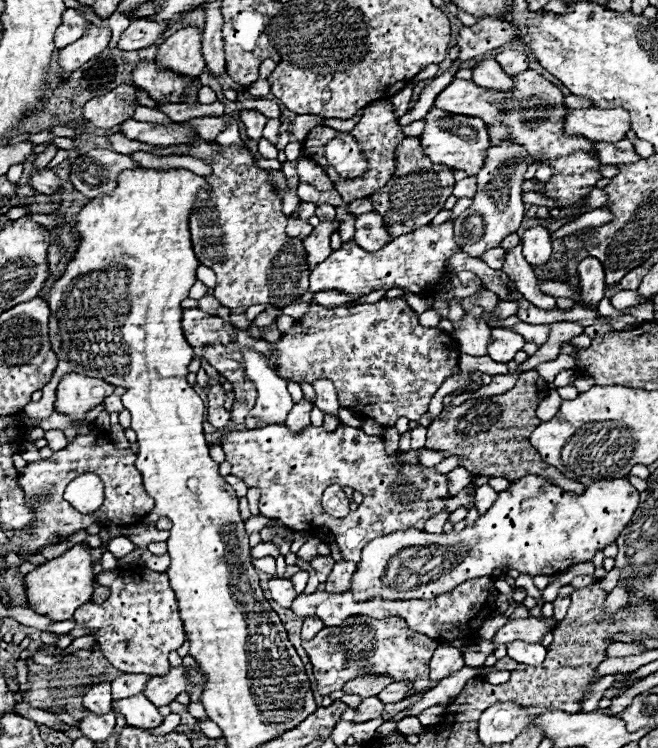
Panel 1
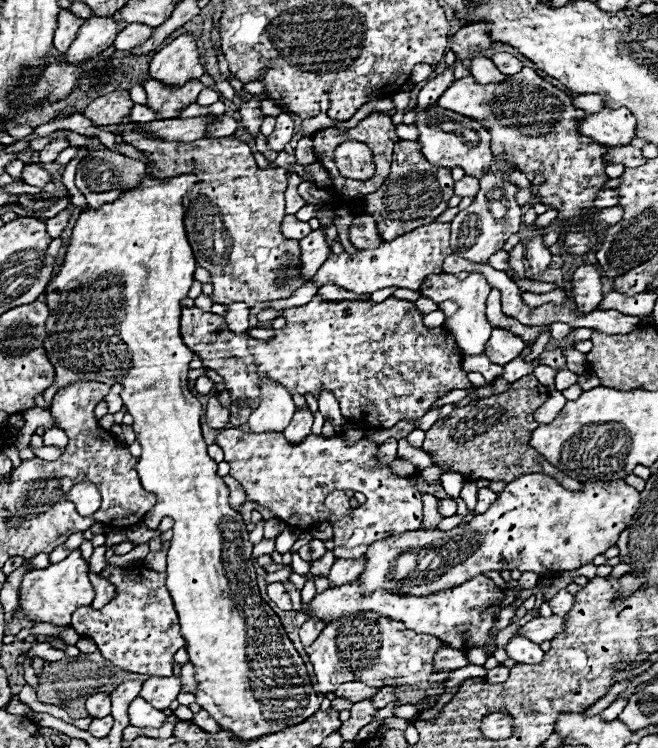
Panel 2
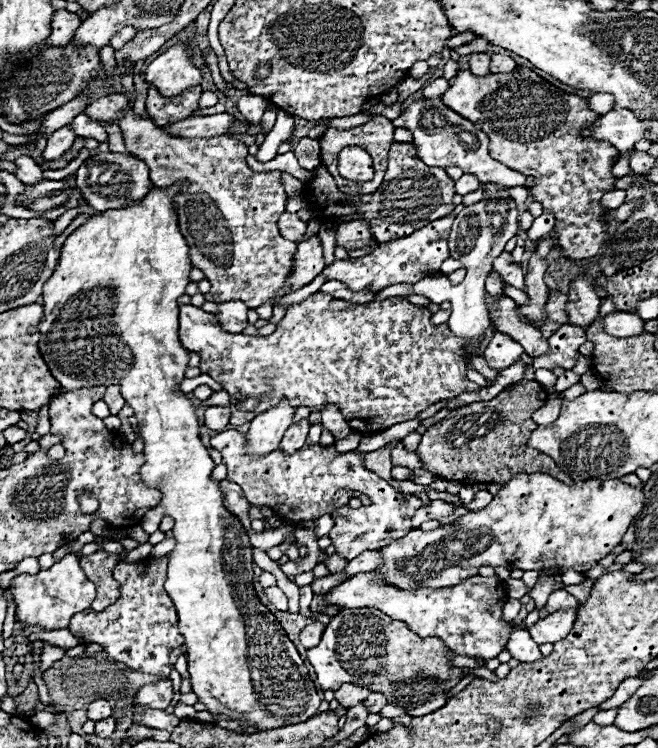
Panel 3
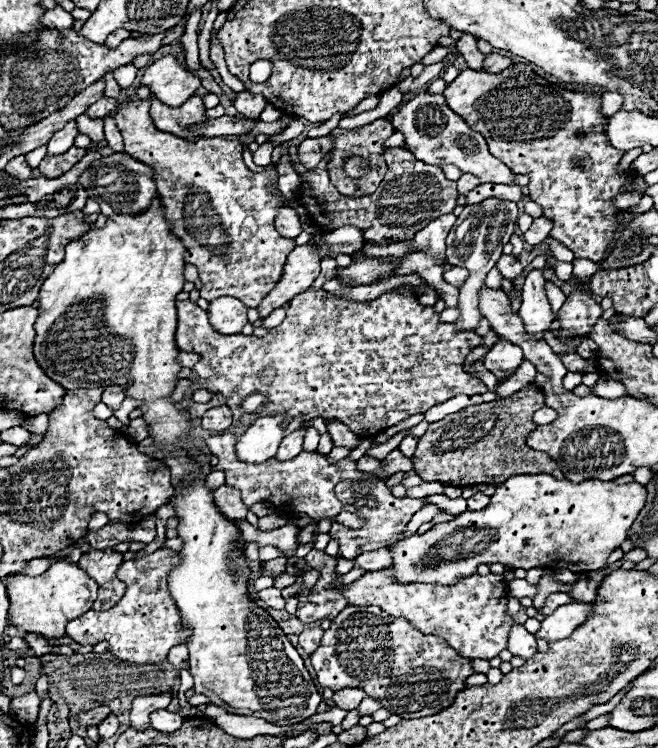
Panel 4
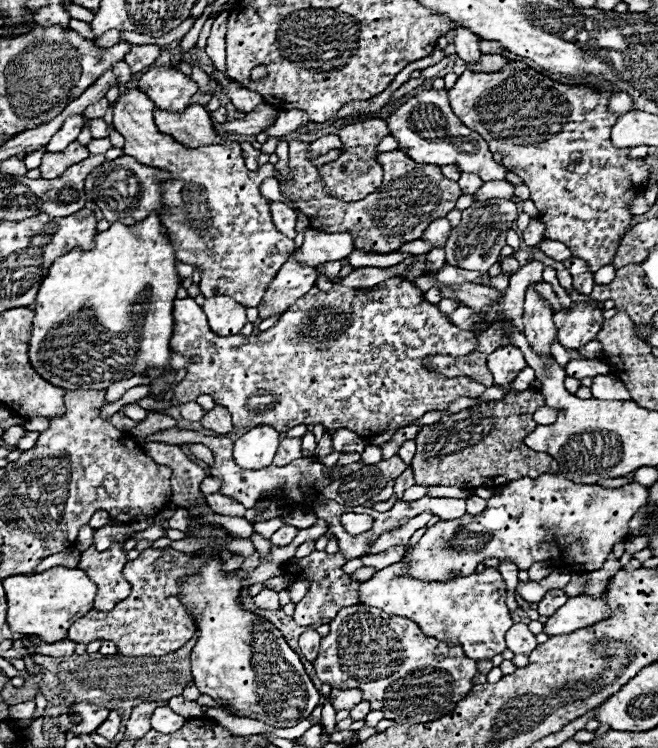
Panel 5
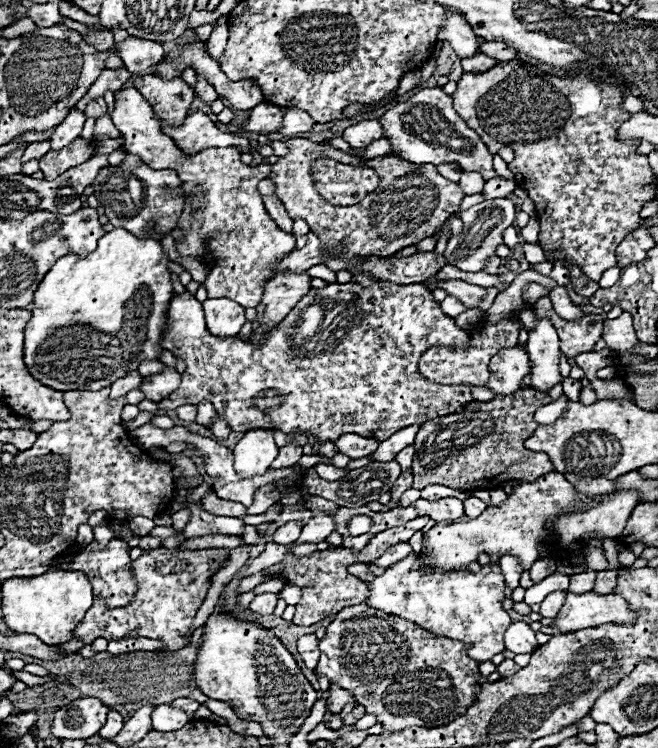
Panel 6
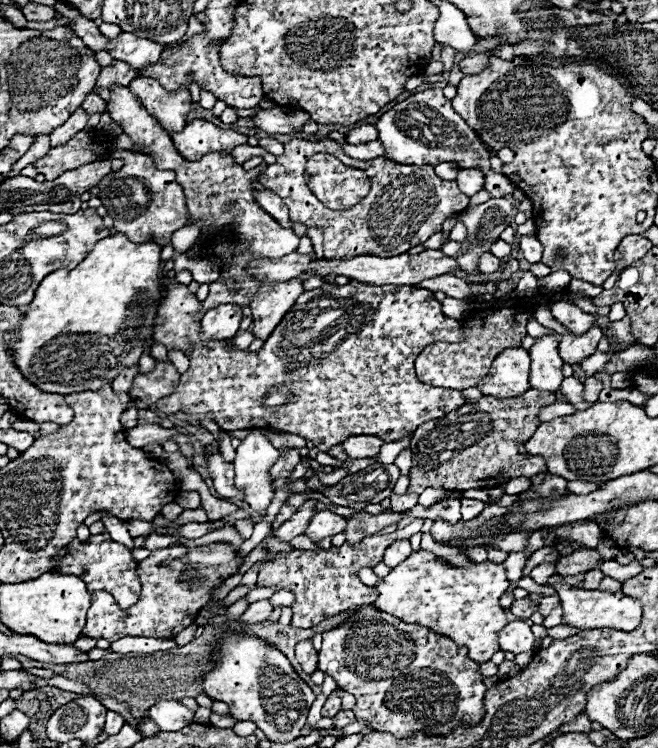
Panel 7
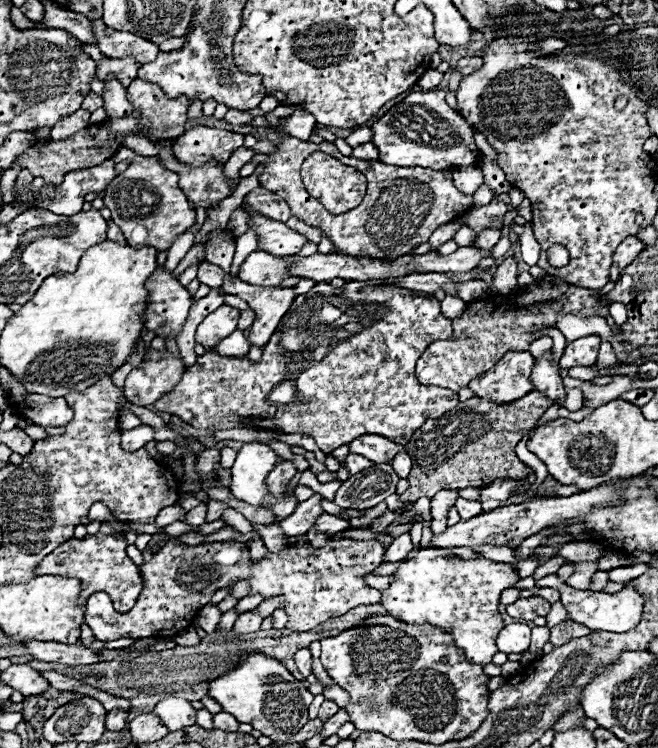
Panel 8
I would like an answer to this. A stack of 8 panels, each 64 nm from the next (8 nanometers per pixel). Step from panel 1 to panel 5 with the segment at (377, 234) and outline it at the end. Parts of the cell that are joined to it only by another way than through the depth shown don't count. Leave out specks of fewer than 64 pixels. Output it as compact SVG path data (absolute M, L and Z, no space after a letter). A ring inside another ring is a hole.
M306 230L306 242L298 248L298 260L302 264L318 266L328 260L342 260L354 250L354 238L350 232L316 232Z

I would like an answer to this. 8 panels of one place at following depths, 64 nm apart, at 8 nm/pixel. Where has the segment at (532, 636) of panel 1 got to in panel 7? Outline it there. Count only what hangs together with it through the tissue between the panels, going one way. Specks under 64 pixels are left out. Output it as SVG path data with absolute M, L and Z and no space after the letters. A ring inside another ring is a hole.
M552 576L548 580L554 590L558 592L560 600L562 600L562 624L564 626L572 626L572 628L580 628L580 630L590 630L590 628L614 628L614 630L634 630L640 624L640 602L624 596L622 592L616 594L608 594L608 592L600 592L600 590L578 590L566 584L558 582L558 576Z

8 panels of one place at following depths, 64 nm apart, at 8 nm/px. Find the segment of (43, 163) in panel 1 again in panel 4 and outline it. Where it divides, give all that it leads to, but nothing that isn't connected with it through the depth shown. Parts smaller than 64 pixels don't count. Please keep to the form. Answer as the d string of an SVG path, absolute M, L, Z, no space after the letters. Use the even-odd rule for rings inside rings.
M70 120L62 130L58 130L52 140L48 142L48 156L58 156L64 154L72 144L74 138L78 136L78 128L76 128L76 120Z

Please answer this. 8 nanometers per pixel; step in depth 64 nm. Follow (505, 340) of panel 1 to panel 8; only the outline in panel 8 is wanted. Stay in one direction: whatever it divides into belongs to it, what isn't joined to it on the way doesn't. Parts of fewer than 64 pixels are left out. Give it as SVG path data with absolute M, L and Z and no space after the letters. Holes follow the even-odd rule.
M506 352L494 368L472 380L468 388L480 398L494 402L514 402L534 390L530 382L532 368L534 356L530 352Z

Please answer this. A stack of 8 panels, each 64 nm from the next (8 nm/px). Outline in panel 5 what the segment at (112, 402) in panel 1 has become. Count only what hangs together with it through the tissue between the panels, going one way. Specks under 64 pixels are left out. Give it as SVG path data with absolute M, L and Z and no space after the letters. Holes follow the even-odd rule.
M132 376L128 380L120 380L120 382L114 382L106 388L106 402L118 402L126 390L138 386L138 384L148 384L148 378L140 378L140 376Z

